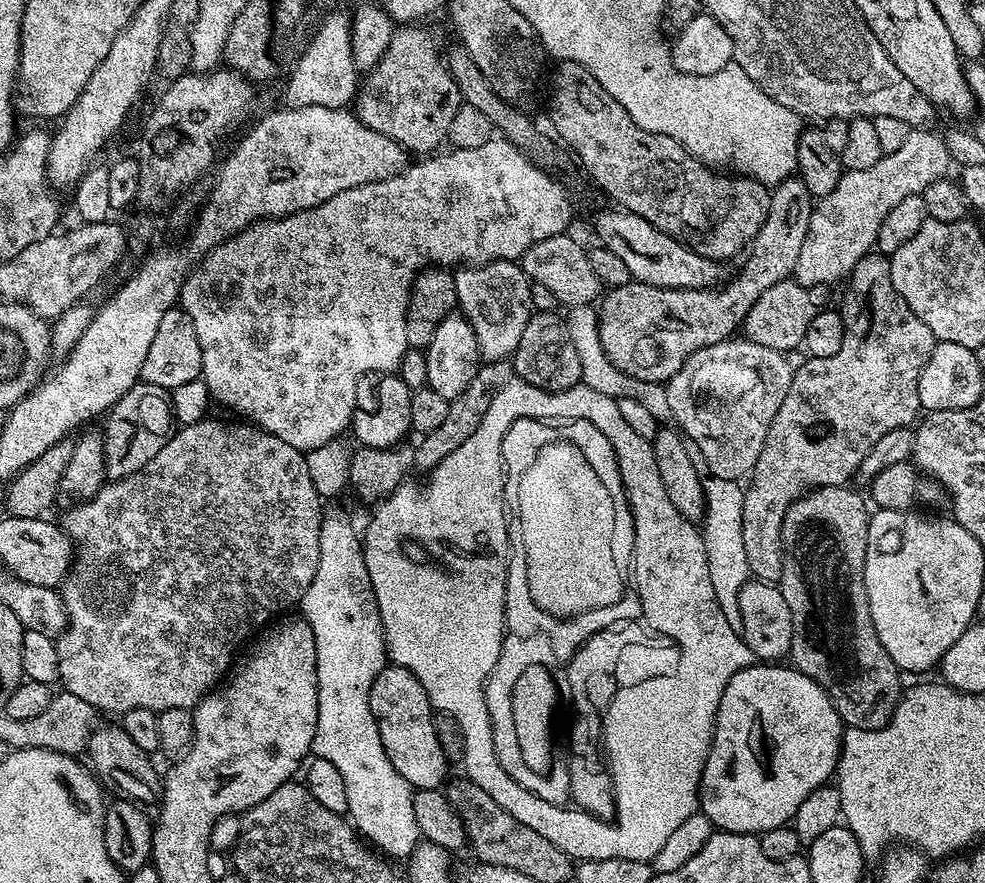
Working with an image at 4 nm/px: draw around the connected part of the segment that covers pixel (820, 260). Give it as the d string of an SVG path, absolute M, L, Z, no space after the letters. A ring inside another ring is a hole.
M909 131L902 150L885 152L882 159L866 170L845 171L838 186L815 201L810 230L806 230L806 242L802 242L802 254L798 254L794 273L797 282L818 288L829 286L835 280L843 281L856 263L875 249L882 218L886 218L902 198L921 195L930 182L949 175L948 147L943 135L932 131Z

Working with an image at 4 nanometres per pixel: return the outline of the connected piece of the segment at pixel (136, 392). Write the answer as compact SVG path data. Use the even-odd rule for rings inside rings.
M137 382L106 413L103 421L104 457L106 458L105 477L109 481L121 480L146 466L158 450L168 441L174 431L174 413L169 389Z

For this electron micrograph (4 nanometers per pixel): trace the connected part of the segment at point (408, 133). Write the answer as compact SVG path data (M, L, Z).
M400 26L397 27L394 38L390 38L390 46L386 49L386 54L382 54L382 58L377 64L367 72L363 77L362 83L359 85L358 91L354 97L354 111L356 117L361 120L370 130L378 130L378 134L386 134L386 138L390 138L394 142L401 144L409 153L424 152L420 154L432 154L437 151L447 141L448 131L450 130L450 118L454 118L454 114L458 114L462 103L460 91L454 82L454 78L448 73L448 66L444 63L441 49L436 49L436 40L427 32L426 29L420 28L424 26Z

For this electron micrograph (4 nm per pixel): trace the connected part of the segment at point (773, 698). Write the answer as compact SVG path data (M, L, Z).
M753 662L749 668L738 670L734 678L722 690L722 698L716 715L716 733L712 736L712 749L708 755L706 766L702 770L700 779L700 803L699 811L704 813L708 821L712 823L713 829L721 832L747 832L759 834L766 830L783 828L792 822L798 814L798 808L814 790L827 785L833 779L836 763L840 760L840 746L844 738L845 725L842 723L838 710L832 705L830 697L824 693L818 682L814 682L806 674L802 674L795 666L783 668L780 662Z

